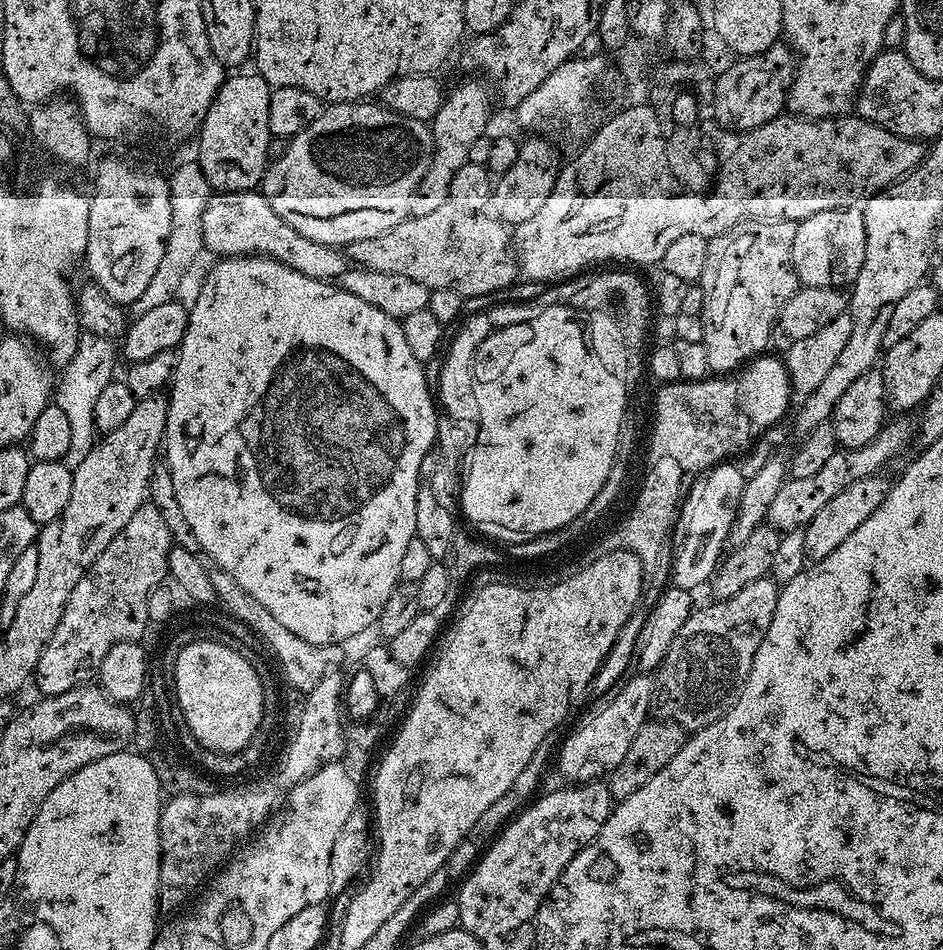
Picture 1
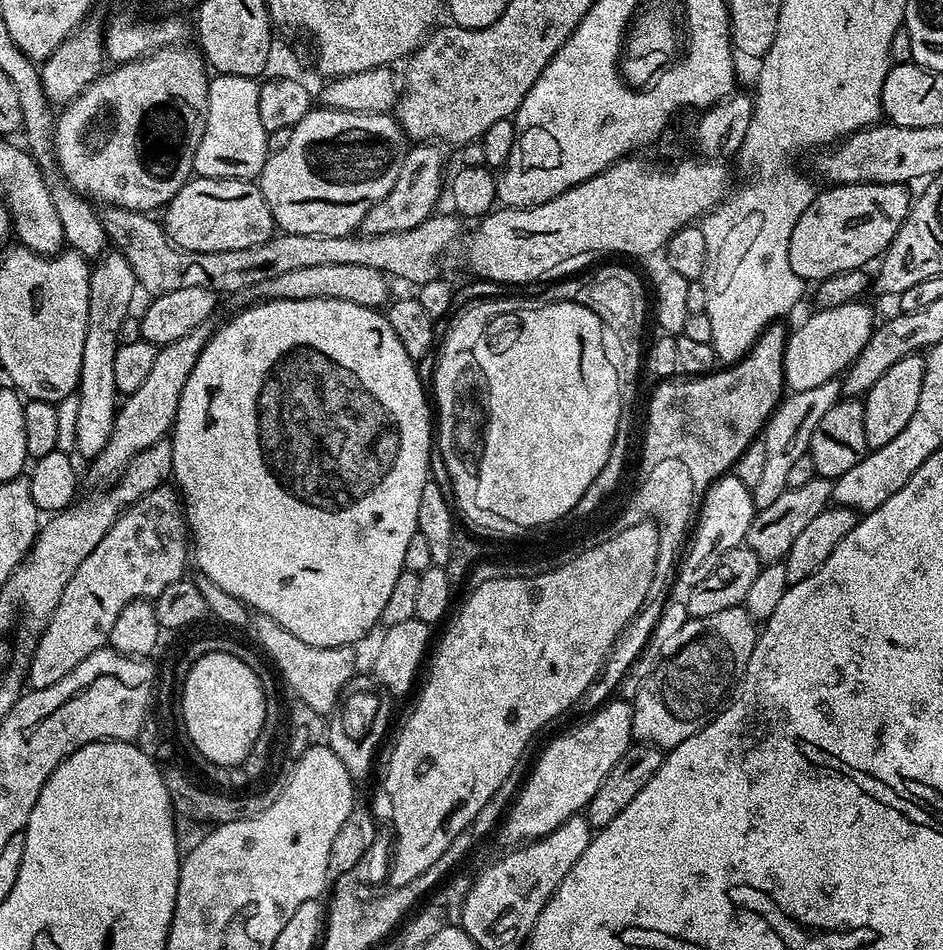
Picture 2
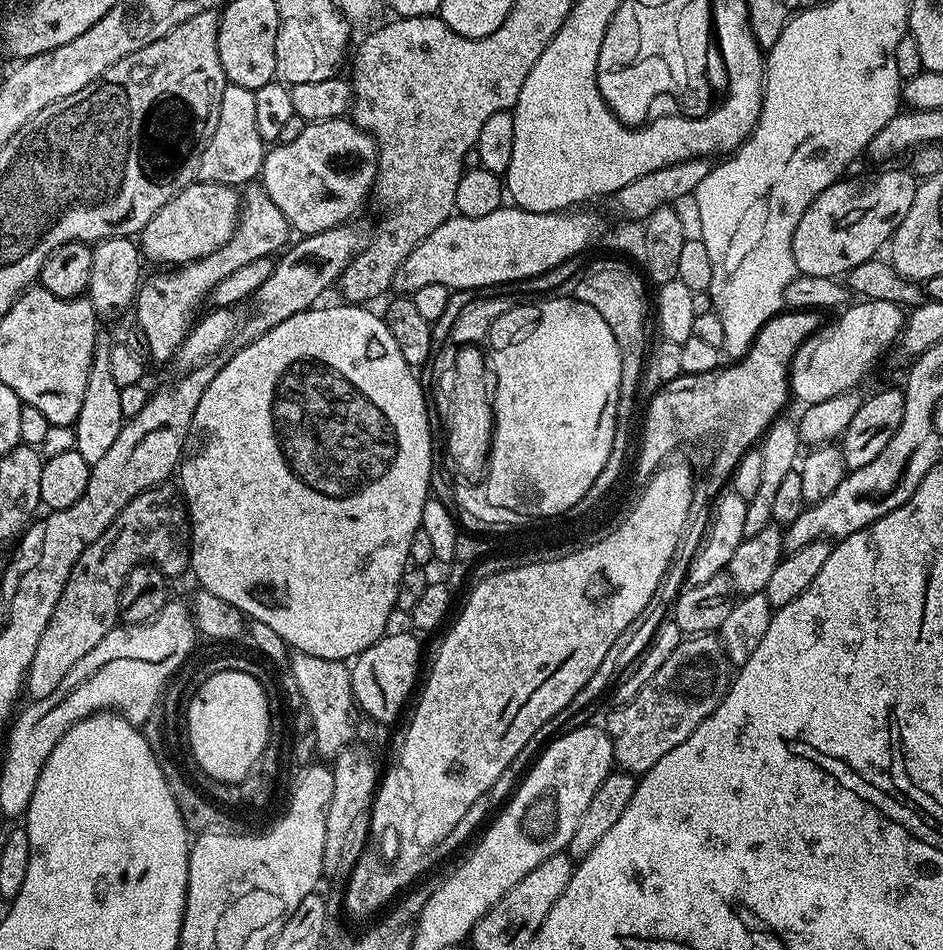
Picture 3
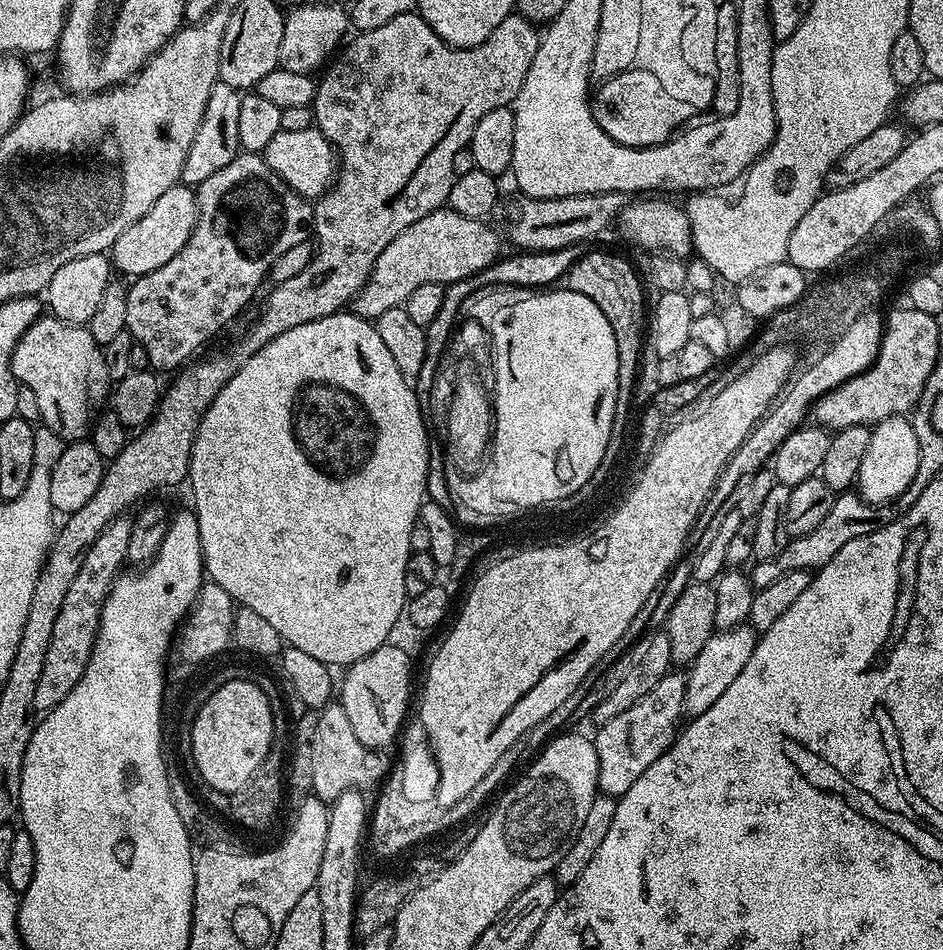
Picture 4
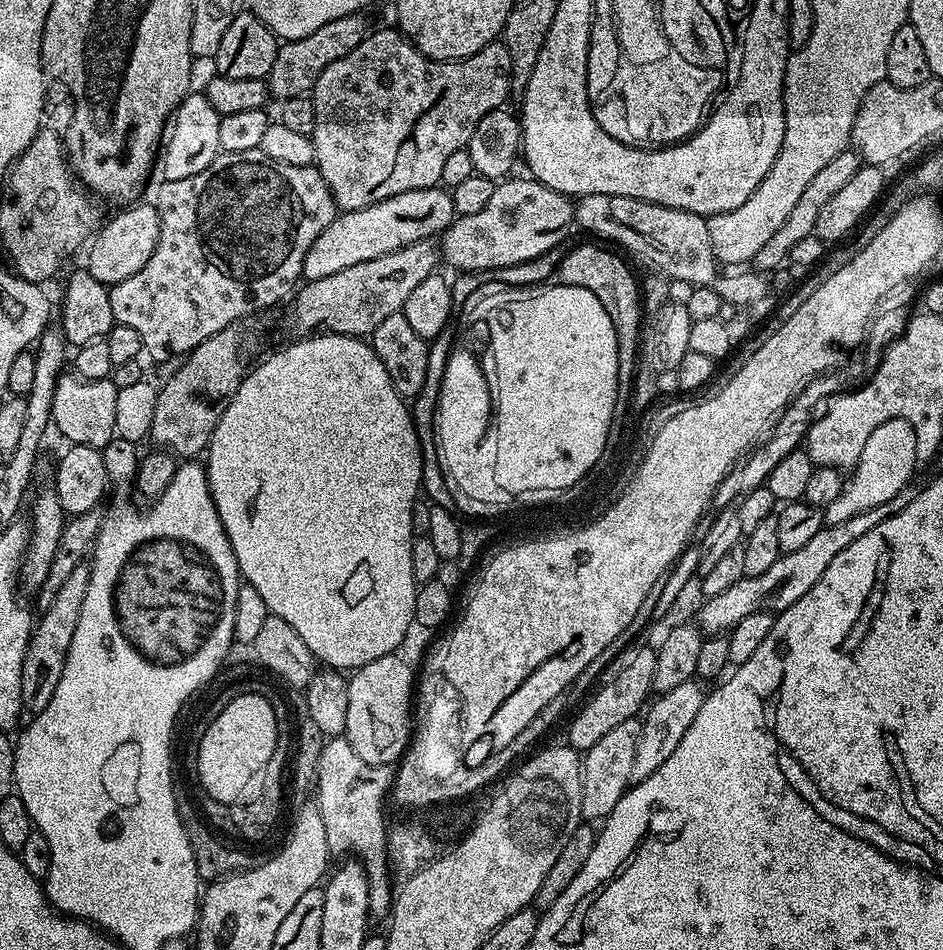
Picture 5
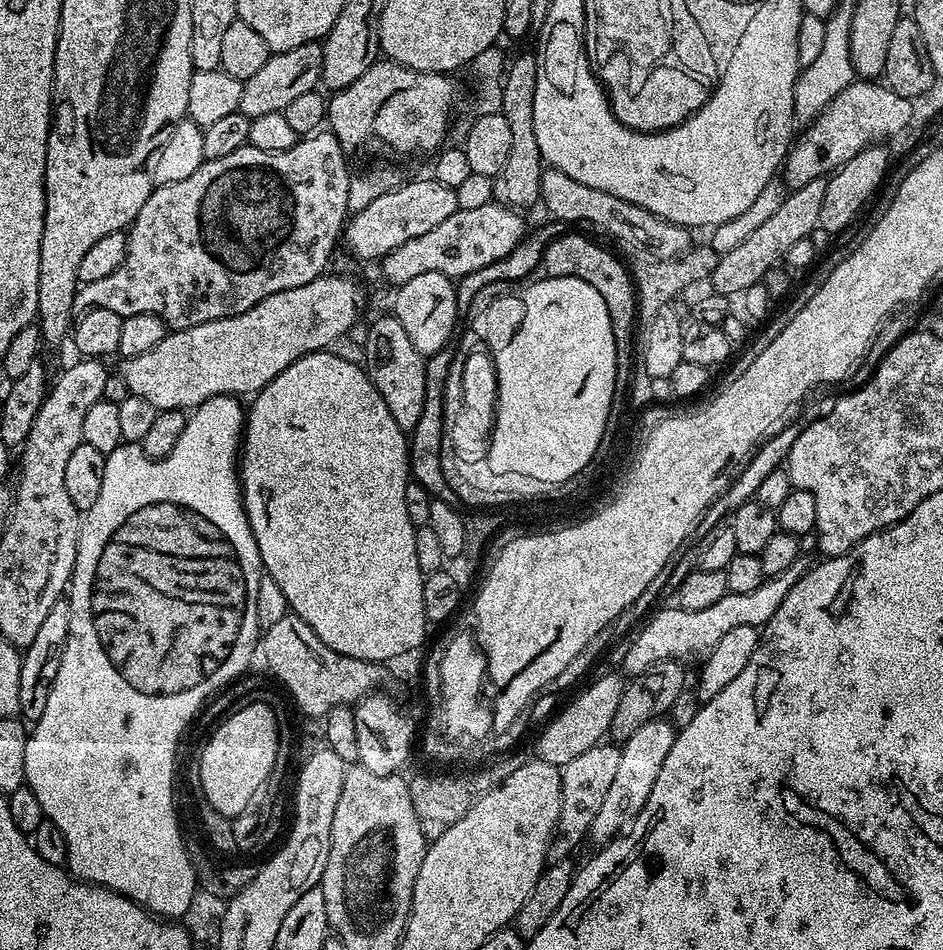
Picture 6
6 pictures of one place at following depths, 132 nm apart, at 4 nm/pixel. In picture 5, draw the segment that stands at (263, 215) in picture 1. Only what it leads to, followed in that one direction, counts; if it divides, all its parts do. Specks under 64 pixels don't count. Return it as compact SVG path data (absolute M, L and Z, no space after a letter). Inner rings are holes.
M136 202L131 206L119 209L117 216L109 215L100 225L100 231L92 237L87 245L88 264L86 270L98 278L98 282L106 285L117 284L130 274L138 274L146 262L150 262L150 254L154 254L154 246L158 246L160 233L160 215L151 203Z

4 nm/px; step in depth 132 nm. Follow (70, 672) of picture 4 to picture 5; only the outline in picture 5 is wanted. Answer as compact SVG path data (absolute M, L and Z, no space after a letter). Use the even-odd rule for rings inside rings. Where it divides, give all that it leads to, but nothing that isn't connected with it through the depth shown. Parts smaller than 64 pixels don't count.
M87 563L74 566L70 578L58 586L54 602L39 613L35 621L32 636L28 640L26 658L22 662L22 698L23 711L35 714L46 710L50 697L58 687L58 678L62 678L62 666L66 666L66 654L70 654L70 642L74 642L74 630L78 627L78 614L82 614L82 598L86 598L86 586L90 582L90 567Z

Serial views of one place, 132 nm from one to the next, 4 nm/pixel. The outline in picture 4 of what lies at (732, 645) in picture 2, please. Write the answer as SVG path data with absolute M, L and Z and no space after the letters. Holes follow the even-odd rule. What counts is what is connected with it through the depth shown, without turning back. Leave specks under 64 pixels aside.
M669 671L662 682L654 686L654 690L642 694L642 698L638 698L630 710L622 710L618 718L610 718L610 722L595 729L594 743L598 754L596 787L603 795L619 798L626 794L626 790L630 790L630 786L634 786L634 782L646 774L648 767L658 762L661 754L672 746L681 727L680 716L685 715L684 699L688 693L687 679L676 672L679 671Z

